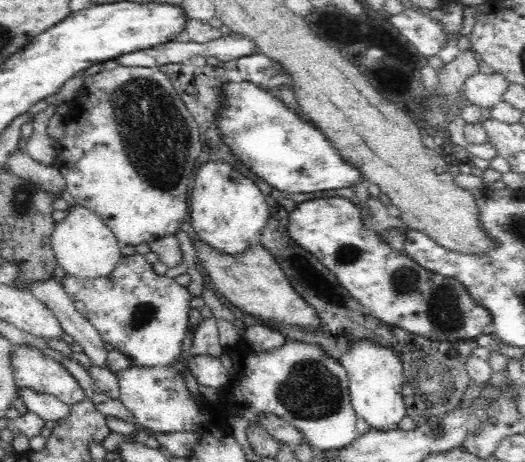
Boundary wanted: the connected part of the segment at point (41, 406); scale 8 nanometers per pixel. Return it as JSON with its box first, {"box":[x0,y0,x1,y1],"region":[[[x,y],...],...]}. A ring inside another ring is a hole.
{"box":[17,388,70,421],"region":[[[19,388],[17,396],[24,402],[27,410],[33,412],[44,420],[57,421],[66,418],[70,405],[58,400],[55,396],[44,392],[36,392],[29,388]]]}

